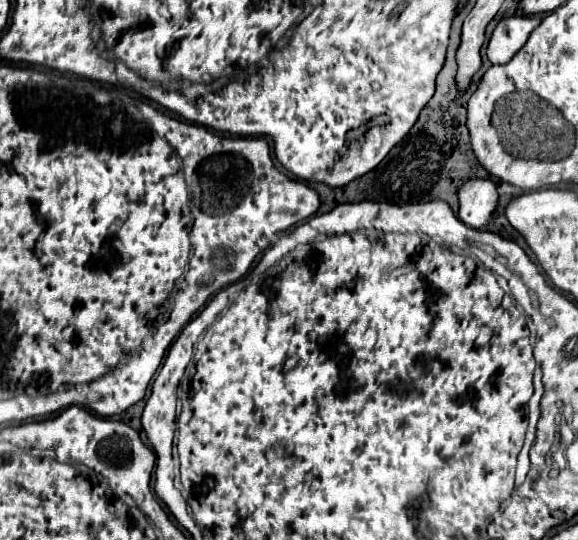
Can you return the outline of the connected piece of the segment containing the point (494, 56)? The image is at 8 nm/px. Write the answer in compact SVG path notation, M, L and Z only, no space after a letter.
M507 17L497 23L489 45L487 45L487 57L493 65L503 65L509 63L515 53L527 43L531 31L539 25L541 21L535 17Z

